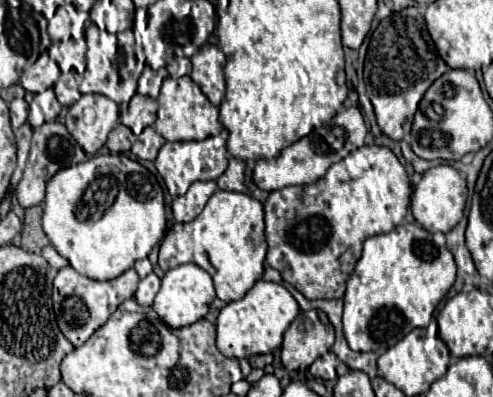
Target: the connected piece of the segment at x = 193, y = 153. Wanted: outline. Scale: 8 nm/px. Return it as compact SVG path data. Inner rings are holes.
M224 129L216 137L208 137L204 141L184 141L184 143L166 143L158 157L156 157L156 169L162 175L168 191L172 197L184 195L188 187L196 181L216 181L228 167L228 131Z

